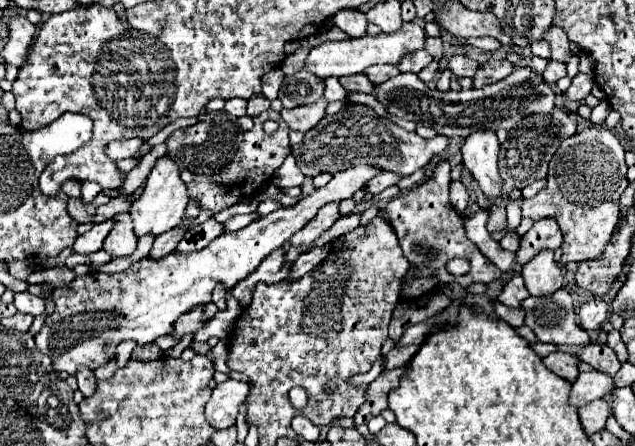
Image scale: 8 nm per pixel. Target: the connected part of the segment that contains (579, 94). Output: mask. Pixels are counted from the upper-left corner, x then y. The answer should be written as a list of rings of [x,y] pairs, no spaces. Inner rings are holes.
[[[576,75],[576,77],[572,79],[570,89],[566,91],[566,97],[568,97],[568,99],[574,99],[574,101],[586,99],[586,97],[590,95],[592,87],[594,87],[592,75]]]

